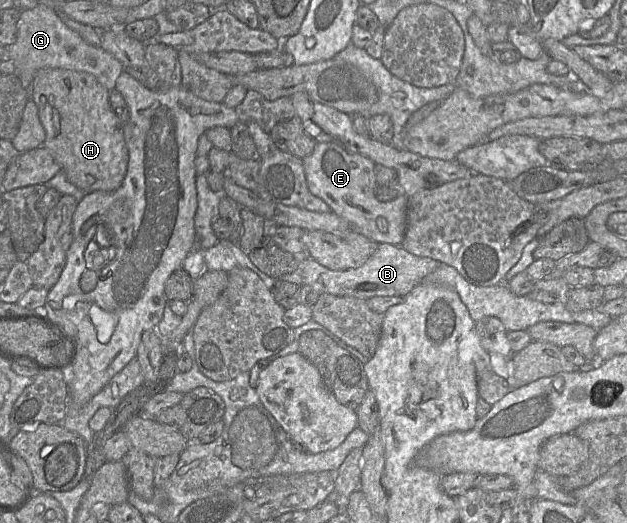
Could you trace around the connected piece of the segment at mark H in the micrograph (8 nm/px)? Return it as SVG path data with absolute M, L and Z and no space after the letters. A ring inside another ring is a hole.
M62 68L40 69L30 87L30 99L36 104L39 120L45 130L43 146L50 152L73 185L85 193L117 190L126 175L128 150L123 124L109 102L109 91L90 73Z

